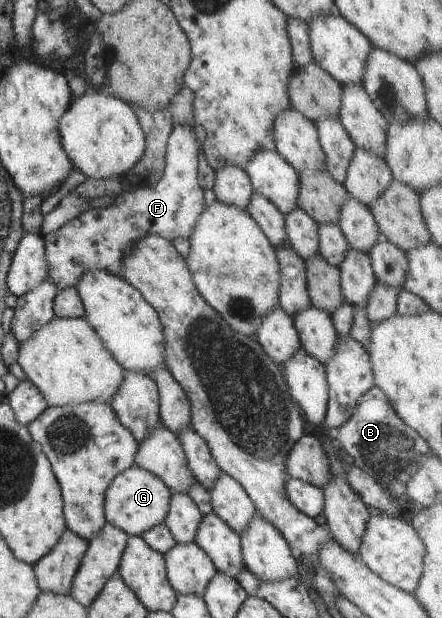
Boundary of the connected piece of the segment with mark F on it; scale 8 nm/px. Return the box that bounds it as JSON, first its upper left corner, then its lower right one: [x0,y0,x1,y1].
[43,124,207,290]

